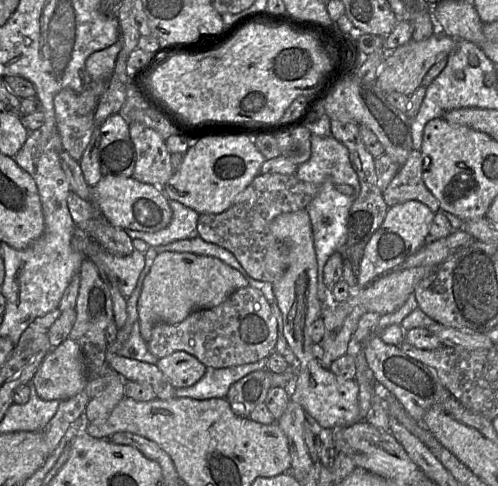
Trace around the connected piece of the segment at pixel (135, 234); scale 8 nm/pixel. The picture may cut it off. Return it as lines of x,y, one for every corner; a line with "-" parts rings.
168,200
172,210
170,223
157,232
124,229
131,239
141,239
149,246
166,245
173,241
195,238
198,235
199,213
176,200

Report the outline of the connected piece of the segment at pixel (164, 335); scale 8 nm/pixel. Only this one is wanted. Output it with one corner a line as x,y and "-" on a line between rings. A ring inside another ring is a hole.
250,285
234,291
224,302
209,309
196,310
178,324
156,323
147,346
158,359
176,351
185,351
195,356
206,367
224,368
257,362
269,357
276,350
278,325
272,307
264,294

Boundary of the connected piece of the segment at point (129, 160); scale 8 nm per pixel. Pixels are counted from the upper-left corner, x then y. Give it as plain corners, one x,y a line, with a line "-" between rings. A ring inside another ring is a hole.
119,114
110,115
100,126
99,164
103,175
132,177
136,151
129,124

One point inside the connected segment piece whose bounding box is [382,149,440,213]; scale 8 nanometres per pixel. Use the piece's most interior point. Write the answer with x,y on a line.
407,184

